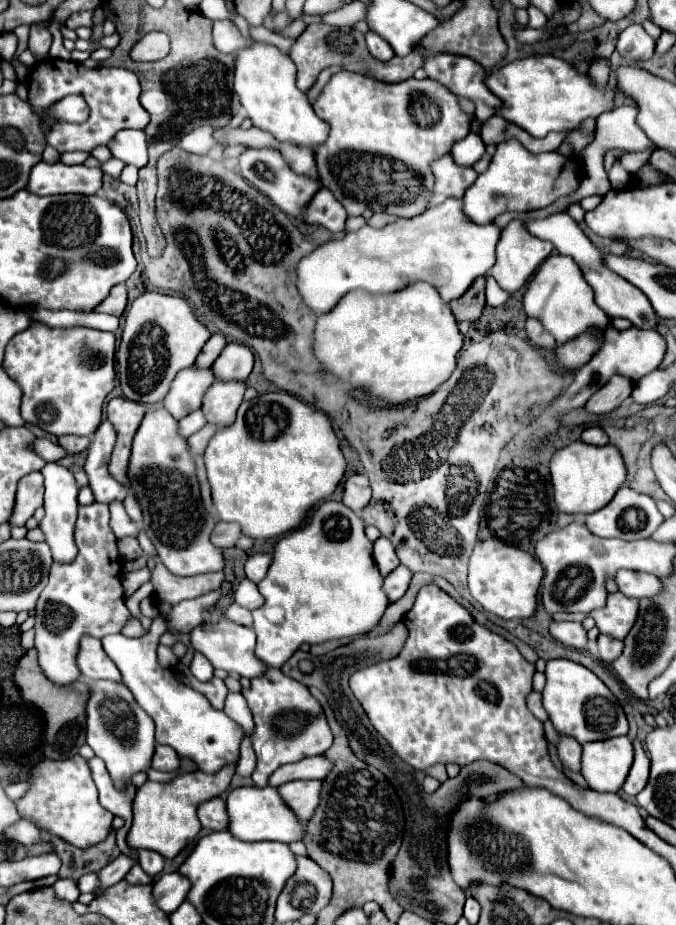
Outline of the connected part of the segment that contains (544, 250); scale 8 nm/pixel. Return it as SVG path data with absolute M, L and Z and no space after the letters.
M514 219L502 231L502 237L498 241L498 247L496 247L496 265L488 271L488 275L494 277L506 293L516 293L530 279L530 275L540 267L540 263L544 263L544 259L552 253L552 249L554 249L552 243L540 241L538 237L530 235L526 231L524 223Z

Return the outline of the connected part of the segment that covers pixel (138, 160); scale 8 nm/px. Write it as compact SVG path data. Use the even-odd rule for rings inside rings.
M120 131L116 133L116 137L108 143L112 155L120 161L124 161L126 165L136 165L136 167L144 167L148 163L148 143L146 143L146 135L144 131Z

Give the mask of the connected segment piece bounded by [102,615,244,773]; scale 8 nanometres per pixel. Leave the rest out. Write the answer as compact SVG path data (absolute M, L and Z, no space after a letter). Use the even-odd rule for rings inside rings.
M158 615L152 623L152 629L138 639L130 639L124 635L106 635L102 639L106 655L116 663L122 673L124 685L132 691L136 703L152 717L156 723L156 741L162 745L170 745L180 757L194 759L200 771L216 773L226 765L234 765L240 759L240 743L242 731L224 711L216 711L204 695L186 687L178 681L172 669L164 669L158 663L156 647L158 637L166 629L166 619Z

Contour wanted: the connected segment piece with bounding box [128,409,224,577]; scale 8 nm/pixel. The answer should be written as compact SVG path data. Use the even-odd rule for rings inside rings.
M150 409L142 421L142 425L136 431L128 477L132 483L132 491L136 493L142 511L144 511L144 531L150 537L150 541L156 547L156 553L160 561L174 573L174 575L200 575L200 573L212 573L224 569L224 555L222 549L216 547L210 541L210 535L216 525L216 517L212 511L208 511L200 499L200 483L196 477L196 465L192 455L188 455L188 443L178 433L178 421L168 415L164 409Z

